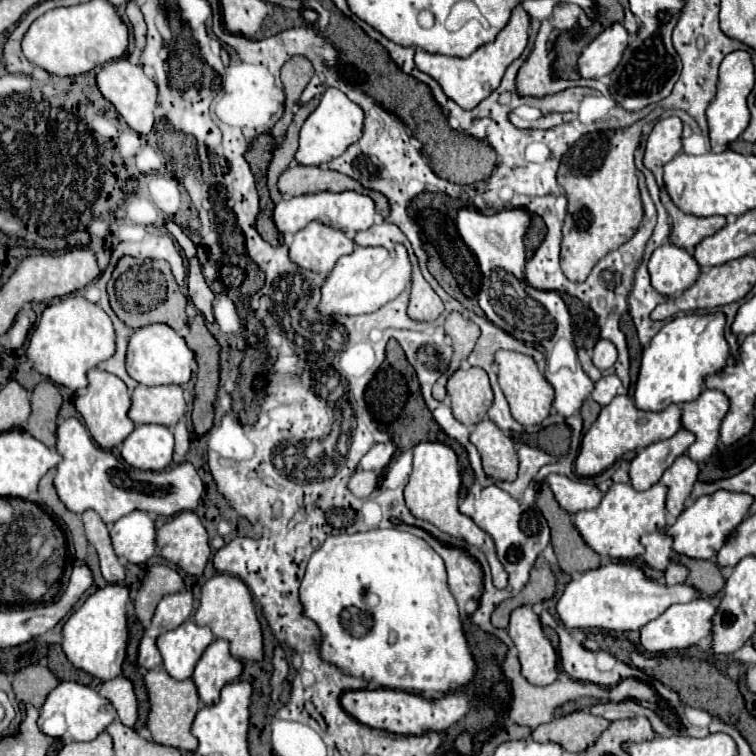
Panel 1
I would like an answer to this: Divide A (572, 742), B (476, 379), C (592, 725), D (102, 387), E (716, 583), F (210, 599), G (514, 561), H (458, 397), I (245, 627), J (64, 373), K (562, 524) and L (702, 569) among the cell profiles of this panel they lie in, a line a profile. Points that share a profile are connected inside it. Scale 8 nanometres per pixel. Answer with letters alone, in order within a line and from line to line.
A C
B H
D
E L
F I
G
J
K

